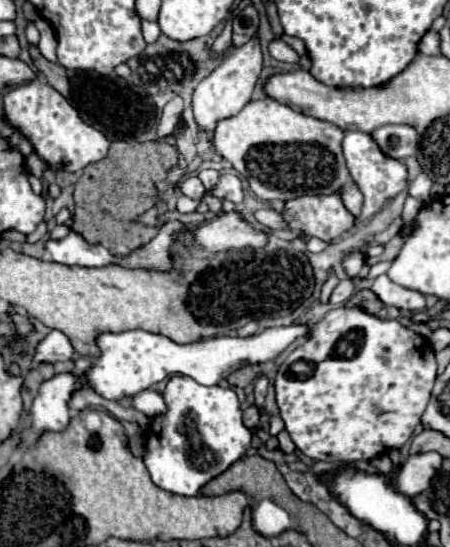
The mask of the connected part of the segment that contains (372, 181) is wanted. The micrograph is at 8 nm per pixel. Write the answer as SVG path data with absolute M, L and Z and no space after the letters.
M344 131L342 153L346 157L346 167L350 169L350 175L354 177L358 189L364 195L362 213L354 221L354 225L360 225L362 221L376 215L388 199L392 199L394 195L398 195L400 191L406 189L406 185L408 185L406 183L406 165L402 161L394 161L394 159L384 157L382 151L378 149L378 145L372 141L372 137L362 131Z

